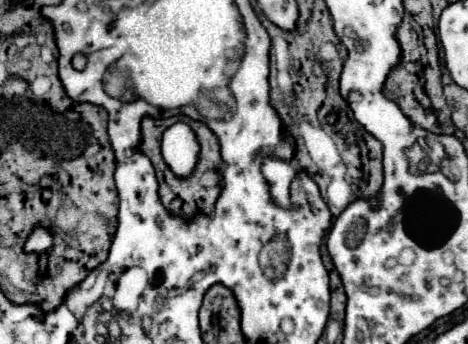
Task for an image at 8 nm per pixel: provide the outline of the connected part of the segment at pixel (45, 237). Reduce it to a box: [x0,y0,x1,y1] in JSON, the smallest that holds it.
[24,228,52,266]

